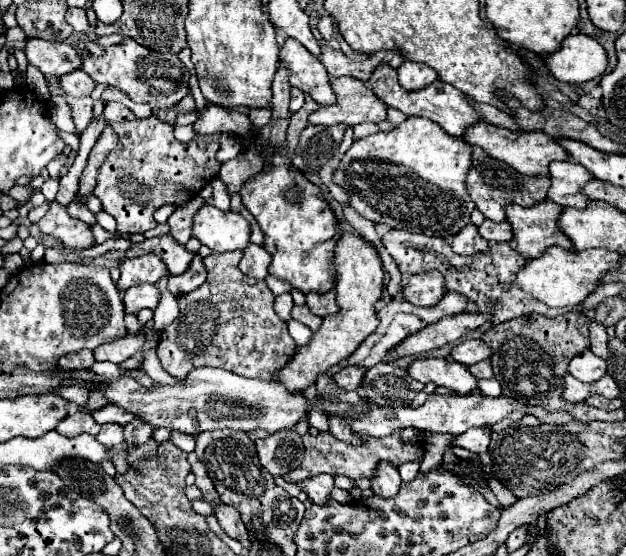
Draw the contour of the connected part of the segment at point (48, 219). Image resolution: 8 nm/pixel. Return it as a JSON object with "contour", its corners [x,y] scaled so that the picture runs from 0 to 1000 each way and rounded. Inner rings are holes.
{"contour":[[[86,360],[80,367],[80,378],[61,399],[61,406],[70,421],[80,421],[80,424],[99,432],[99,439],[109,446],[141,450],[141,446],[153,442],[150,424],[147,424],[147,406],[141,406],[131,396],[115,392],[109,385],[105,371],[99,371],[93,360]]]}

